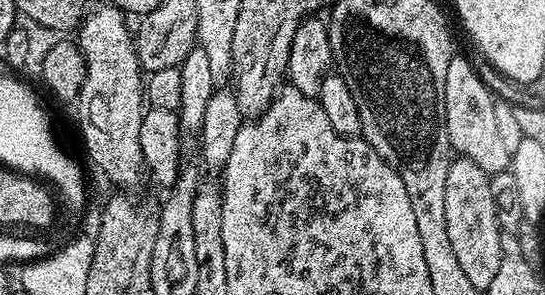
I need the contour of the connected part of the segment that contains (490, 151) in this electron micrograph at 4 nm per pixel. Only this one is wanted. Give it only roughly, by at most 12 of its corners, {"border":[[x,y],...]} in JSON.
{"border":[[461,53],[444,77],[446,132],[487,173],[512,153],[496,126],[496,99]]}

